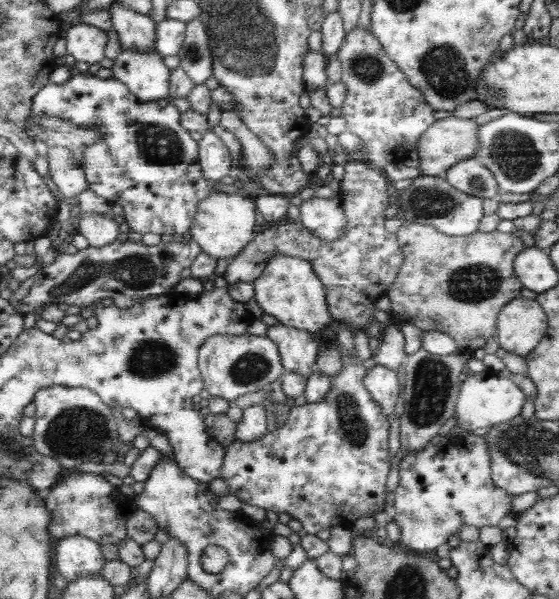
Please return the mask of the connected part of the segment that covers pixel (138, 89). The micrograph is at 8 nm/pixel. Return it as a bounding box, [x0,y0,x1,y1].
[111,48,171,102]

